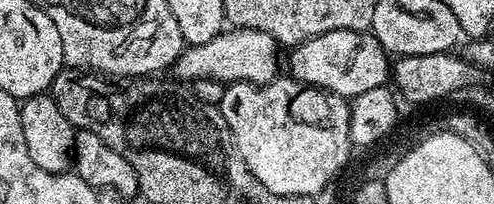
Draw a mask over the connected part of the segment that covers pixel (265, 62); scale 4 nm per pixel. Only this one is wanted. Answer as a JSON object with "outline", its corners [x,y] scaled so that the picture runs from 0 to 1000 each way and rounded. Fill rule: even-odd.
{"outline":[[[457,142],[445,172],[427,181],[407,221],[383,221],[356,289],[354,343],[366,387],[439,387],[451,412],[549,407],[563,363],[561,309],[553,294],[557,196],[543,152],[516,142]]]}

